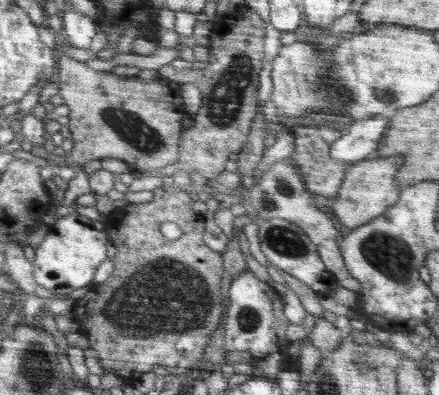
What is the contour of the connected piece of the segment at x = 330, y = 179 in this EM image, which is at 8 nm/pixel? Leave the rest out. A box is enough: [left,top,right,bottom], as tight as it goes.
[290,124,352,198]

